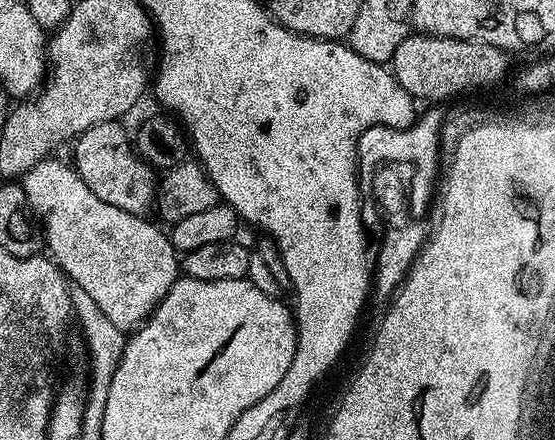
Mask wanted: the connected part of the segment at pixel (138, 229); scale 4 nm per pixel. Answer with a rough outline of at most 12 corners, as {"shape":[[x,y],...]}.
{"shape":[[68,161],[20,179],[70,283],[132,332],[179,277],[148,217]]}

